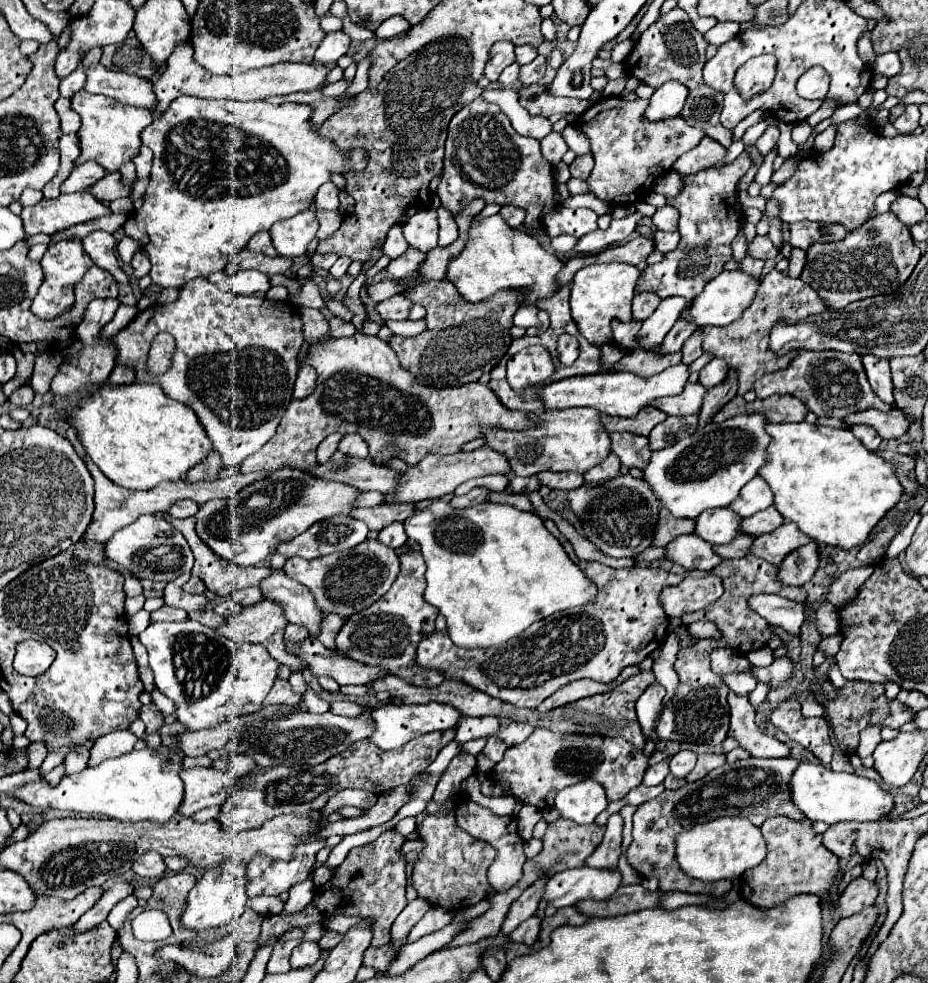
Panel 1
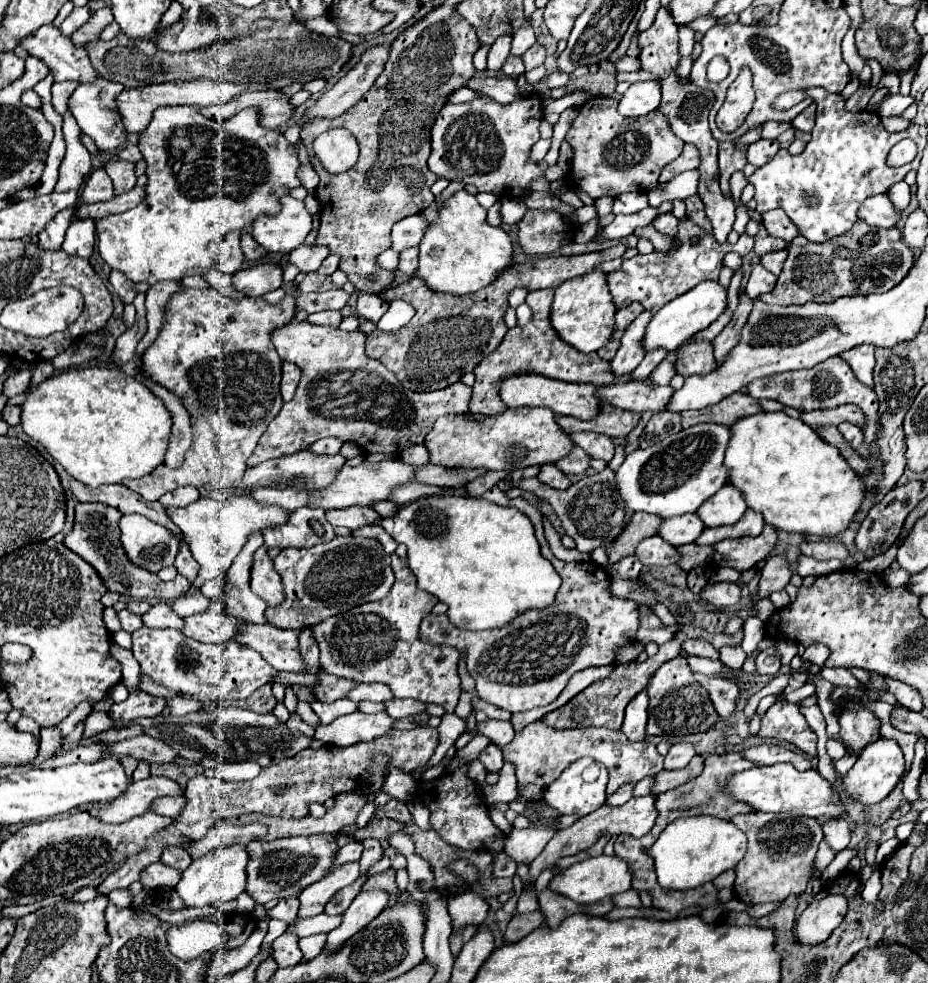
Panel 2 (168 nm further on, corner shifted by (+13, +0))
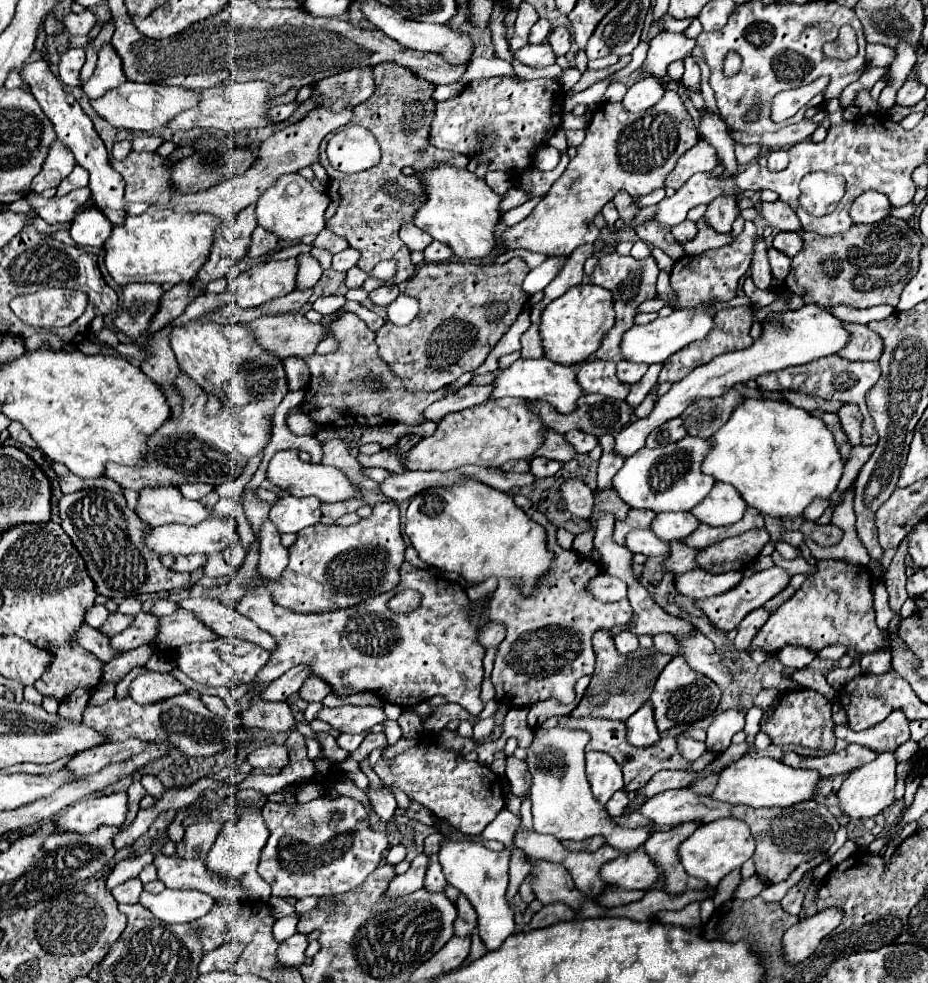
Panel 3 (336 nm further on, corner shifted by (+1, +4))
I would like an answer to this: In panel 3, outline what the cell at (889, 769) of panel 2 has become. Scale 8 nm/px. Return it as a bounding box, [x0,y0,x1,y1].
[836,751,896,819]

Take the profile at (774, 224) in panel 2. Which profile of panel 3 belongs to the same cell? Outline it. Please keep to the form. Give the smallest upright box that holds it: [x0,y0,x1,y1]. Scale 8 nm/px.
[760,199,800,231]

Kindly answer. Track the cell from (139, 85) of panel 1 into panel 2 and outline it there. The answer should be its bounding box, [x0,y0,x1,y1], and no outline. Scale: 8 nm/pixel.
[20,27,98,83]

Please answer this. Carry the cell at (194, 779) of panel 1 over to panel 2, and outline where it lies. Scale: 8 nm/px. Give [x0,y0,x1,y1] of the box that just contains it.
[90,777,184,823]

